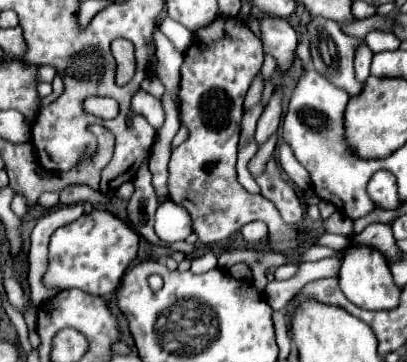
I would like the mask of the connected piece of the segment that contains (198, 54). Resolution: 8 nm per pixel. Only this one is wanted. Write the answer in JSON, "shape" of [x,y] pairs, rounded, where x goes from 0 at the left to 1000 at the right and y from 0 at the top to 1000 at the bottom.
{"shape":[[[538,44],[523,66],[479,88],[469,127],[455,138],[440,260],[450,343],[464,359],[464,381],[420,420],[410,519],[415,547],[430,564],[455,569],[474,597],[469,624],[494,674],[558,663],[602,619],[641,608],[661,624],[656,674],[671,696],[735,702],[749,680],[774,669],[774,652],[735,635],[725,619],[700,619],[661,552],[641,536],[612,536],[582,503],[577,475],[597,271],[622,210],[646,177],[646,149],[641,110],[572,50]]]}

